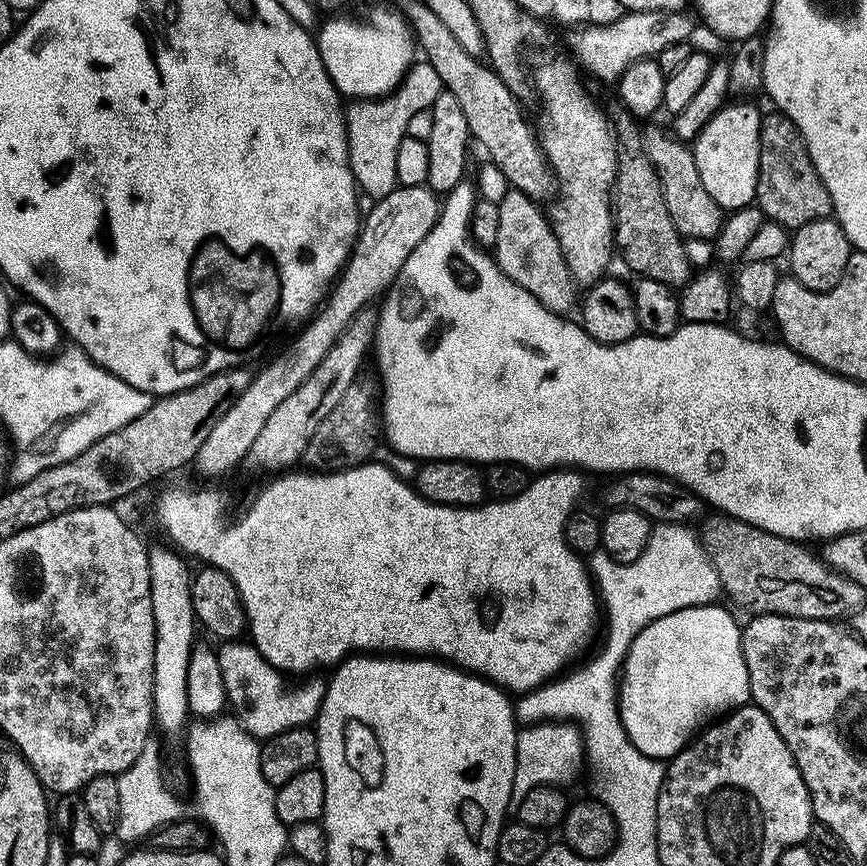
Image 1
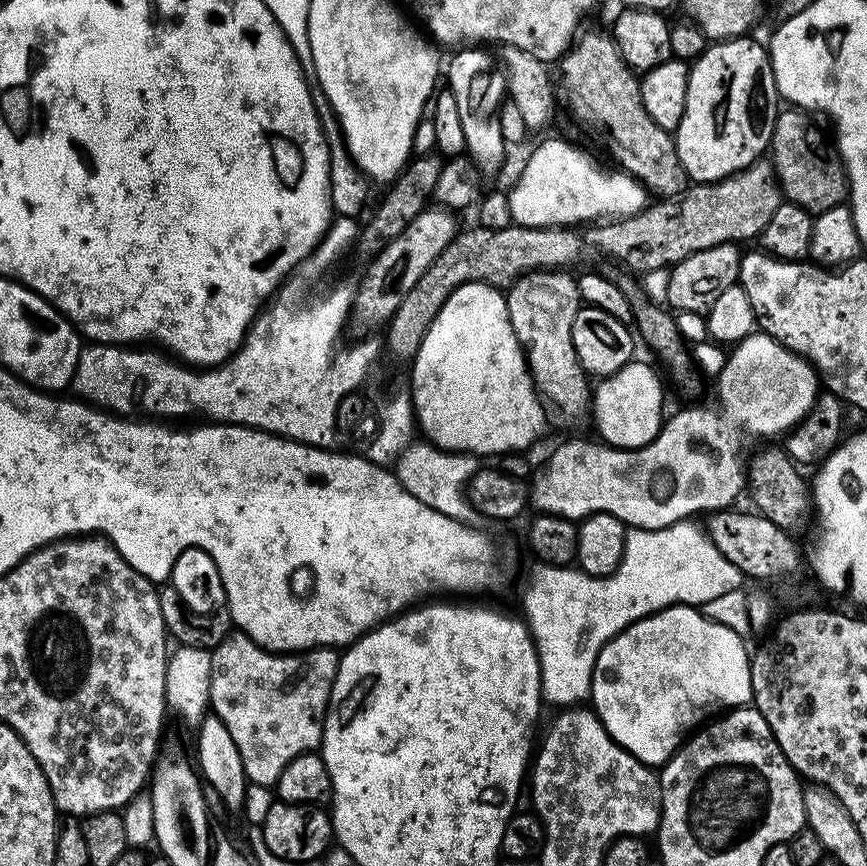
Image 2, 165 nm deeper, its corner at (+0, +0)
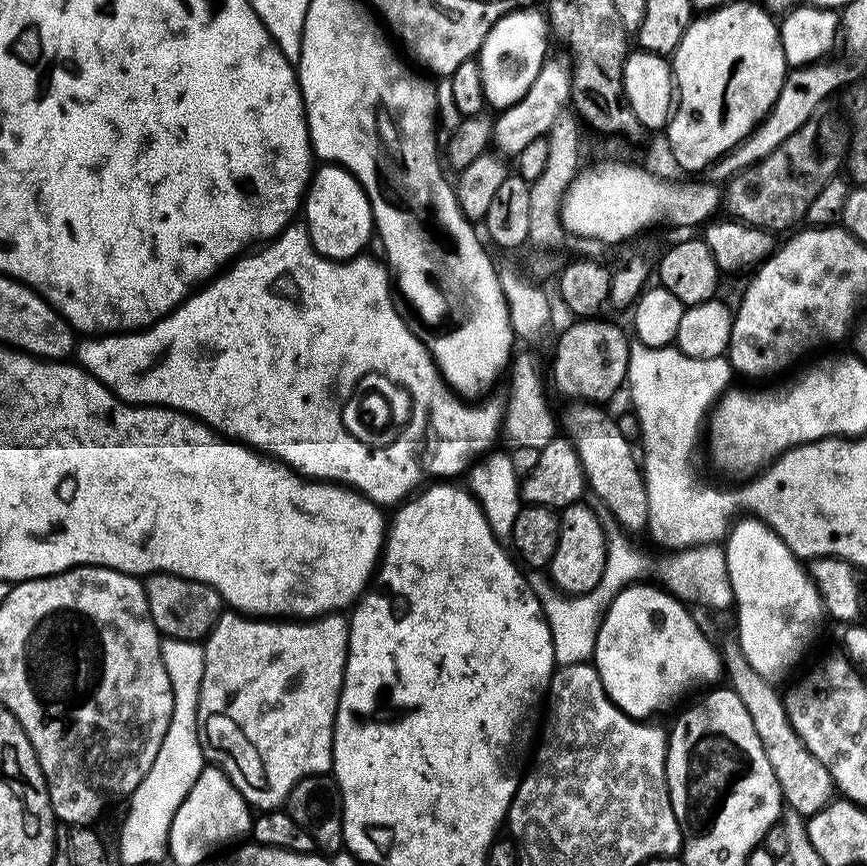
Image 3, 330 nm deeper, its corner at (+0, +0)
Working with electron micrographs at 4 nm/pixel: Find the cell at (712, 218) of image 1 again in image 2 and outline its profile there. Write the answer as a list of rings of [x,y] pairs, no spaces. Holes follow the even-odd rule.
[[[588,32],[582,36],[558,61],[558,84],[568,95],[568,108],[573,118],[586,131],[601,136],[609,154],[620,163],[617,165],[639,180],[649,193],[657,192],[655,195],[660,198],[679,196],[689,187],[688,175],[678,158],[673,133],[662,130],[662,126],[646,114],[646,106],[642,106],[637,73],[624,61],[611,35]]]

